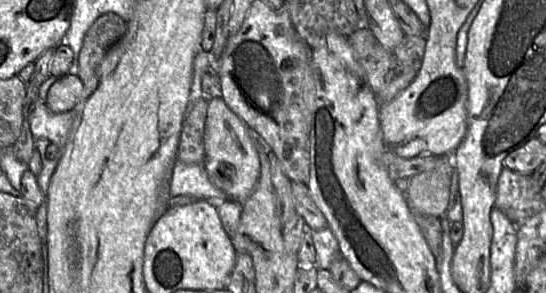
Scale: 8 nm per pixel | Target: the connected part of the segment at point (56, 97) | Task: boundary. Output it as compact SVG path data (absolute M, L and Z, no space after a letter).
M65 75L50 87L45 105L53 113L71 111L82 100L83 84L78 76Z

